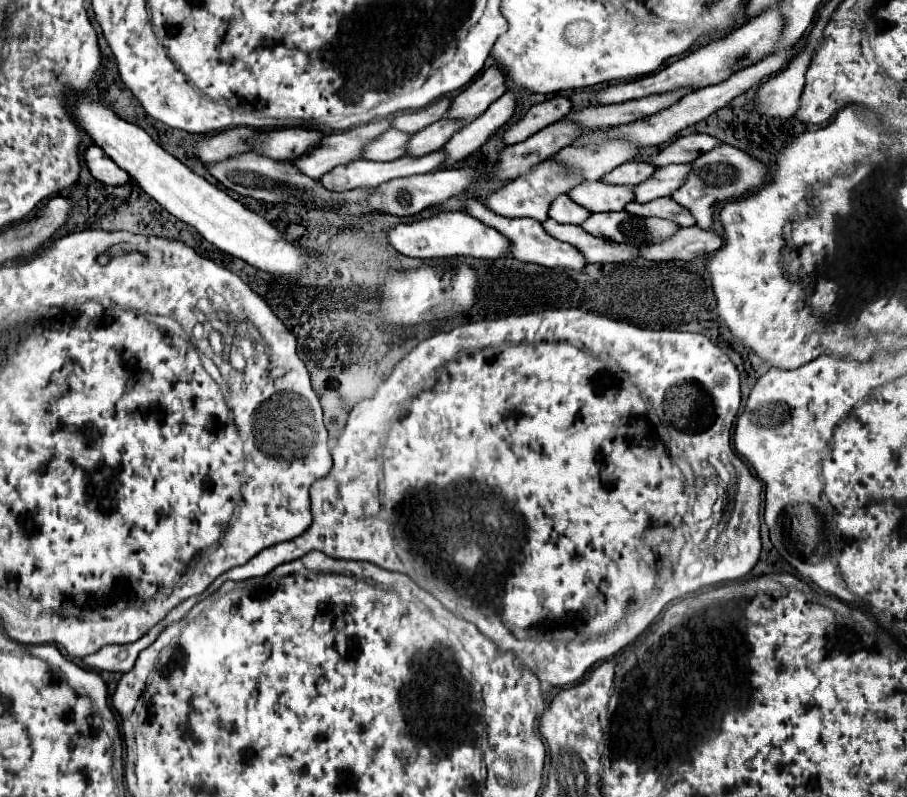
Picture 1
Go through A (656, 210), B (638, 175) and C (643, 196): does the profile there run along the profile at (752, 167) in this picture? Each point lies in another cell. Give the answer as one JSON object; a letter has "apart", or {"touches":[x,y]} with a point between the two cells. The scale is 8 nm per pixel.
{"A":{"touches":[684,208]},"B":"apart","C":{"touches":[684,180]}}

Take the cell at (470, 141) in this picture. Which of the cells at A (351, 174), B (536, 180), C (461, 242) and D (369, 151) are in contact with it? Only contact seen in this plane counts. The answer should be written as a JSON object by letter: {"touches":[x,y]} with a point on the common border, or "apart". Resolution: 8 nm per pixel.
{"A":{"touches":[443,158]},"B":"apart","C":"apart","D":"apart"}

